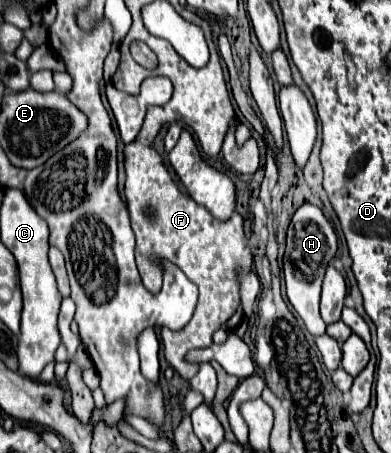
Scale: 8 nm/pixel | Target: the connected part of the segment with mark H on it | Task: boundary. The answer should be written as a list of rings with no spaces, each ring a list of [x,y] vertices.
[[[303,204],[295,212],[289,224],[289,230],[287,230],[287,248],[283,256],[283,278],[285,278],[285,288],[287,288],[285,292],[287,292],[291,306],[301,316],[301,320],[305,322],[305,328],[313,336],[325,334],[325,322],[319,316],[319,294],[321,294],[321,282],[323,282],[325,268],[335,256],[335,252],[337,252],[337,236],[335,236],[333,226],[327,222],[327,218],[317,206]]]

